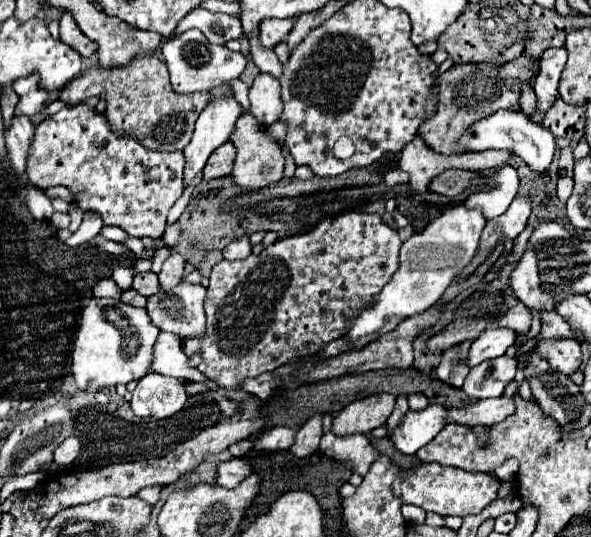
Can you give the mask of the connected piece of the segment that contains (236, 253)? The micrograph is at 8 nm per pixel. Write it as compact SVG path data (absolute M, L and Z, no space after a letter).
M240 239L240 241L232 241L230 245L226 245L222 249L224 259L244 259L250 255L250 241L248 239Z

